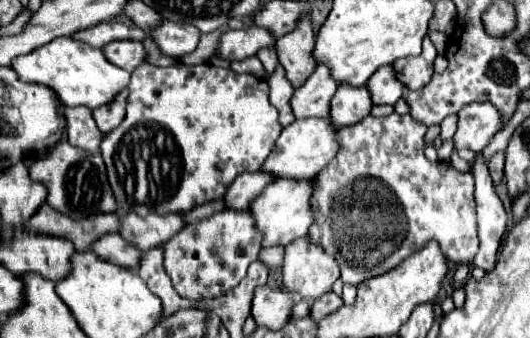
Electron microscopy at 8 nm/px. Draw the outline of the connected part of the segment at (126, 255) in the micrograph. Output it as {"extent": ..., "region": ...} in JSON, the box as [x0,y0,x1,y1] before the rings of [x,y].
{"extent":[91,235,141,271],"region":[[[105,235],[101,239],[97,239],[91,249],[103,257],[109,263],[115,263],[119,267],[125,269],[133,269],[139,271],[139,259],[141,259],[141,251],[135,249],[133,245],[129,245],[127,241],[123,241],[119,235]]]}

